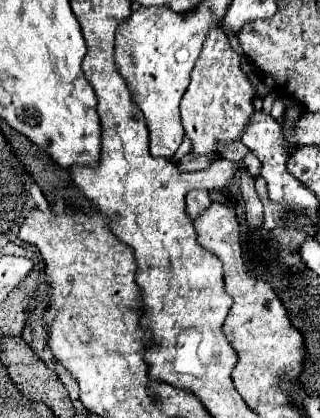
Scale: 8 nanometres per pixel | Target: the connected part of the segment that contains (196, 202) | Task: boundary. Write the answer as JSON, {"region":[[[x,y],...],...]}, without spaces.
{"region":[[[194,189],[186,195],[186,211],[192,219],[196,219],[202,211],[206,211],[210,205],[210,195],[208,191],[200,191],[200,189]]]}

